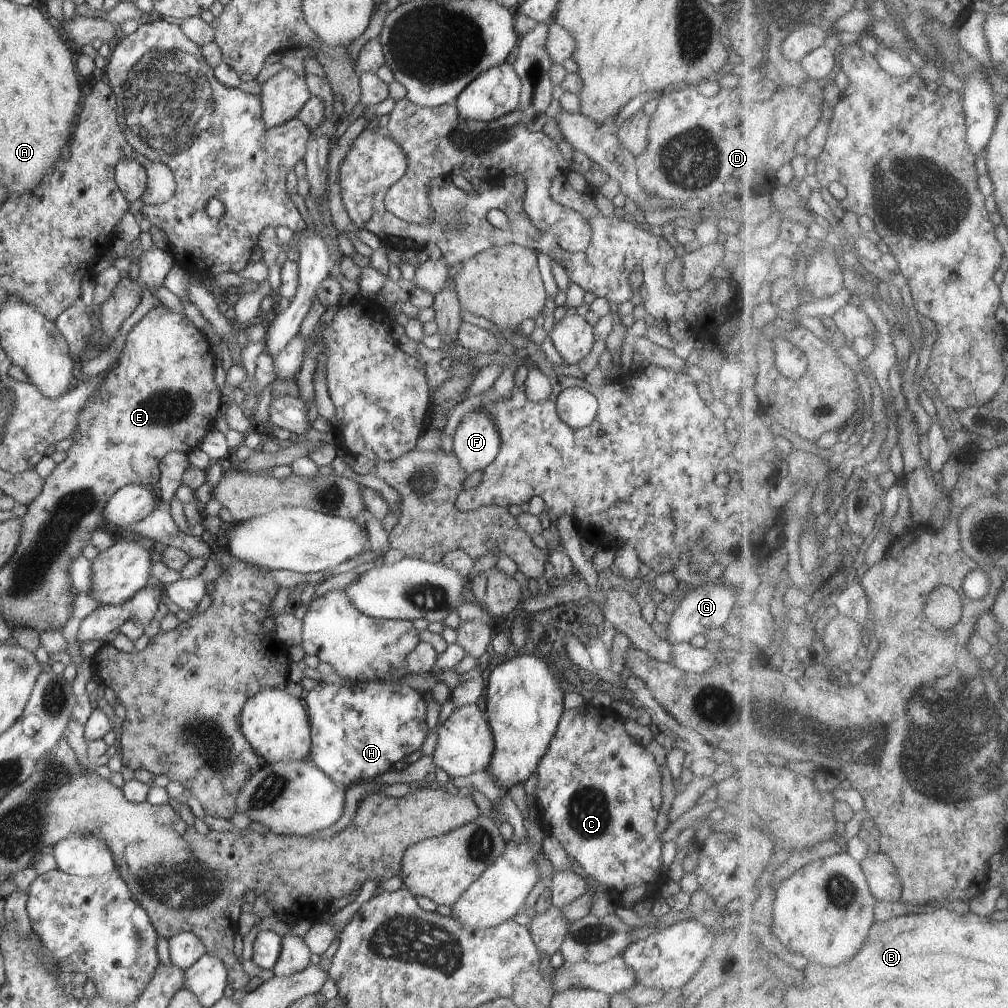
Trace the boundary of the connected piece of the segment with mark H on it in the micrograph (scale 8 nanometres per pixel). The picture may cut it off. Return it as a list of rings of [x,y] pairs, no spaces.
[[[356,681],[353,685],[338,686],[320,684],[306,696],[306,708],[311,727],[311,748],[309,760],[340,788],[349,789],[360,778],[372,780],[378,774],[391,771],[396,762],[421,749],[428,736],[427,704],[425,696],[398,682],[363,682]]]

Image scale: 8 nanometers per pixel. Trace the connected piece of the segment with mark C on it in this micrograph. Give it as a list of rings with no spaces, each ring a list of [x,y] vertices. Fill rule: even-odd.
[[[585,702],[580,708],[574,708],[574,710],[565,710],[564,714],[562,714],[562,718],[560,718],[558,730],[556,730],[544,757],[538,764],[538,784],[536,784],[534,796],[537,799],[535,811],[538,814],[538,821],[543,825],[547,834],[554,836],[554,838],[560,842],[562,848],[566,850],[566,854],[582,866],[587,877],[594,878],[596,882],[604,884],[608,891],[612,888],[612,890],[620,892],[622,898],[624,898],[622,907],[633,909],[638,902],[659,895],[661,888],[668,885],[670,879],[666,872],[660,870],[660,855],[664,842],[662,842],[655,829],[656,819],[662,806],[661,768],[658,767],[654,756],[652,756],[644,746],[636,744],[636,742],[626,734],[624,724],[625,719],[614,714],[610,708],[598,706],[593,702]]]

